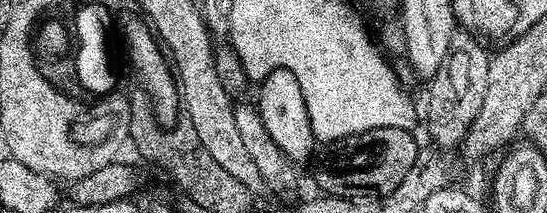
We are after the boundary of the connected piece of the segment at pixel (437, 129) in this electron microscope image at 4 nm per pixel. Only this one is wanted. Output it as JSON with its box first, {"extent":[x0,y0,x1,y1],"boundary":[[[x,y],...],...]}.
{"extent":[424,32,491,147],"boundary":[[[455,32],[444,64],[429,79],[430,99],[426,102],[424,122],[426,118],[426,130],[435,147],[461,147],[468,128],[472,128],[472,120],[476,120],[476,112],[480,112],[480,104],[484,104],[491,55],[481,45],[485,46],[469,32]]]}

